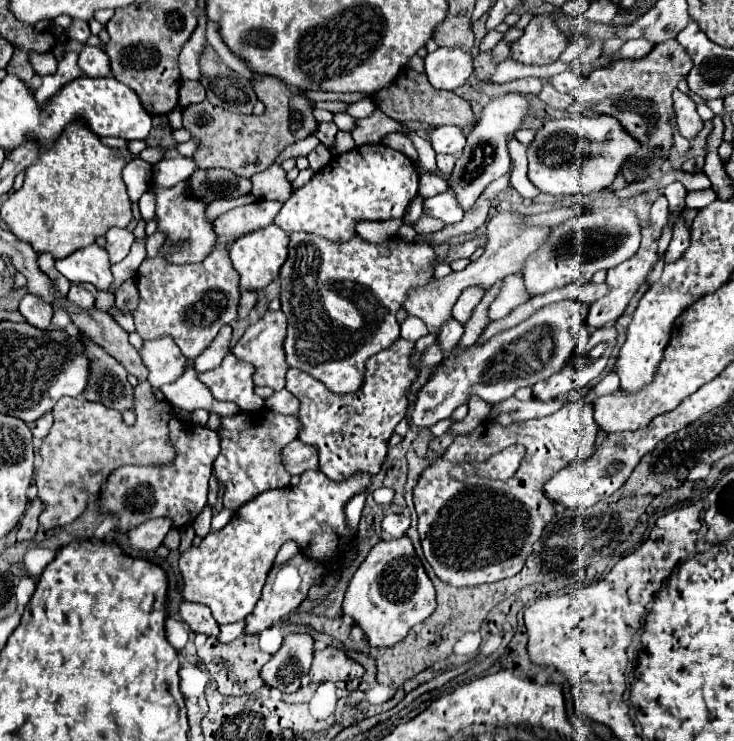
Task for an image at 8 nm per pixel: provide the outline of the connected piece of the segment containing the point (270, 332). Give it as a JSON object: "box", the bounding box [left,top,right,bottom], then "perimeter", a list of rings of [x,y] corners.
{"box":[232,310,288,390],"perimeter":[[[268,310],[256,324],[250,324],[244,336],[232,346],[232,354],[244,362],[250,362],[256,366],[254,374],[254,384],[256,386],[270,386],[274,390],[284,388],[284,376],[288,372],[286,364],[286,352],[282,348],[282,340],[286,338],[286,316],[282,310]]]}

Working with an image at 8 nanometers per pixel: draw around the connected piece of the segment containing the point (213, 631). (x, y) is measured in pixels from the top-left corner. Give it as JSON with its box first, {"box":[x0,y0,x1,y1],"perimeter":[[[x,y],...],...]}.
{"box":[180,602,220,636],"perimeter":[[[182,602],[180,616],[192,628],[192,632],[202,632],[206,636],[218,636],[220,632],[218,622],[210,616],[210,608],[206,608],[204,604]]]}

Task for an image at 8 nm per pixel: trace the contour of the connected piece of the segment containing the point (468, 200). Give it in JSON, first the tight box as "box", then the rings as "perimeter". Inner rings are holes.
{"box":[450,94,528,212],"perimeter":[[[506,94],[496,100],[490,100],[488,106],[482,110],[478,124],[474,132],[470,132],[468,142],[464,146],[464,154],[456,160],[454,172],[450,176],[450,190],[454,192],[460,208],[464,212],[470,210],[470,206],[476,204],[478,196],[484,192],[484,188],[506,174],[510,170],[510,154],[506,148],[506,140],[510,136],[510,128],[520,128],[524,116],[528,112],[528,102],[522,94]]]}

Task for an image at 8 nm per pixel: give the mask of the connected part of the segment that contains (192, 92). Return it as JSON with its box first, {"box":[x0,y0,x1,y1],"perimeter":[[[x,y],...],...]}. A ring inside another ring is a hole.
{"box":[180,80,206,108],"perimeter":[[[184,80],[180,86],[180,108],[186,108],[190,104],[200,104],[206,100],[206,90],[196,80]]]}

